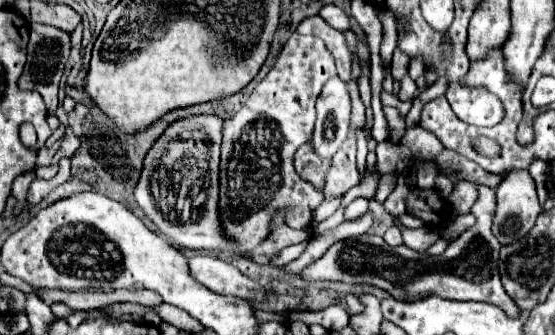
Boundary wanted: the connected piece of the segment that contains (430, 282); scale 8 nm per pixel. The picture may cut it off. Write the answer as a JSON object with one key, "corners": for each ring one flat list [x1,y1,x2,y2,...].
{"corners":[[487,186,479,188,479,200,473,204,471,214,477,218,475,226,465,230,453,246,441,256,427,256,415,252,409,246,387,246,379,236,357,236,335,242,319,260,309,264,301,278,309,282,343,282,343,284,369,284,385,290,397,300,421,300,425,296,441,296,447,300,473,300,501,306,509,316,521,316,519,308,507,296,501,286,497,264,499,264,499,242,491,234,493,212,497,208,495,190]]}

